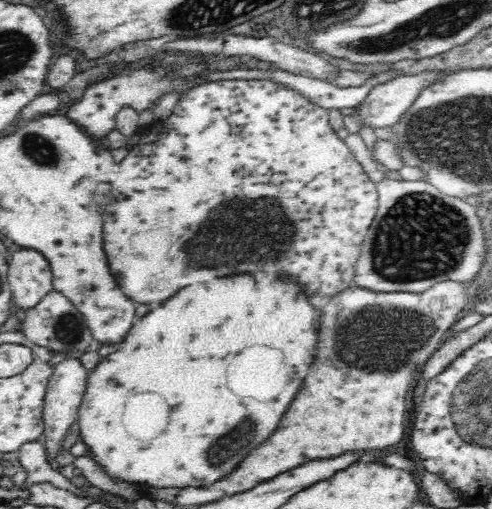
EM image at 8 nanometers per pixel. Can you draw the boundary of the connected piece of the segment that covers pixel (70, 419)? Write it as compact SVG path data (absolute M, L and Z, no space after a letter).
M77 355L67 357L63 362L58 363L55 367L55 373L49 381L49 389L47 389L47 397L45 397L45 433L44 444L48 451L48 462L53 464L53 459L59 457L59 446L61 441L68 435L68 429L79 419L79 407L83 403L83 397L87 391L88 377L93 369L83 367L81 359Z

